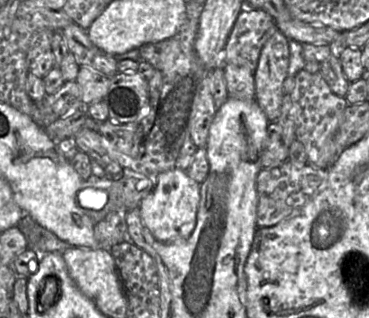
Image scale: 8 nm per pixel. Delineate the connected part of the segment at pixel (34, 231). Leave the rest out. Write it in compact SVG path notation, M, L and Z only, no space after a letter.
M26 214L23 215L16 227L21 229L22 233L25 235L28 241L28 248L33 250L37 255L47 254L49 252L62 253L71 247L71 245L41 227Z

